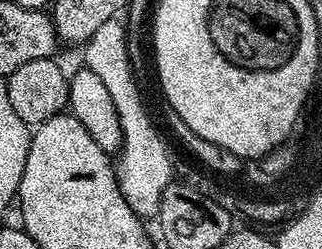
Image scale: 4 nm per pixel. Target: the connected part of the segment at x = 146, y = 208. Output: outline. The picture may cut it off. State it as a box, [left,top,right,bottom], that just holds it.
[85,16,173,220]

